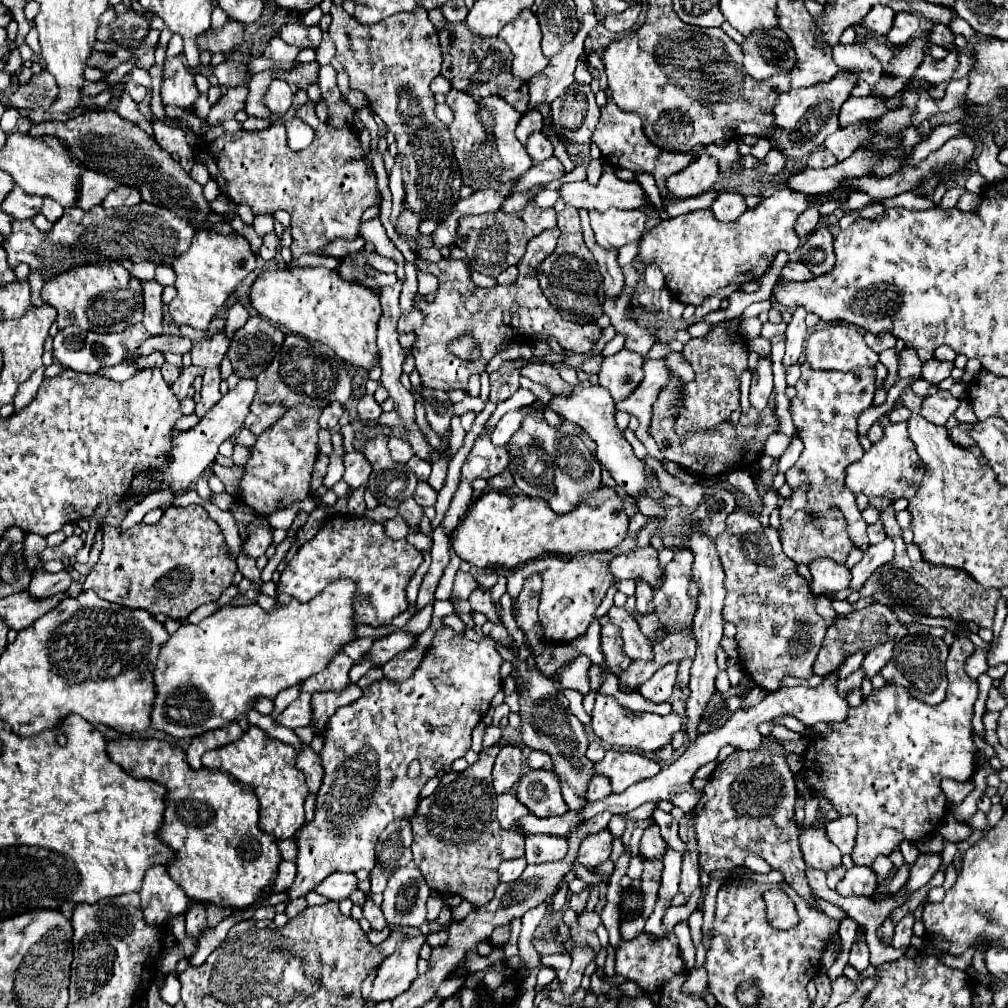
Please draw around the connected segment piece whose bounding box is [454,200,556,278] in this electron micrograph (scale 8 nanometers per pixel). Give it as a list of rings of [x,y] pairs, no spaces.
[[[530,200],[520,212],[514,212],[514,214],[506,214],[498,210],[498,212],[486,212],[480,216],[462,216],[458,220],[458,236],[456,236],[454,246],[466,252],[470,260],[470,268],[474,272],[496,278],[508,266],[518,264],[522,254],[526,252],[526,244],[534,236],[554,226],[556,226],[554,208],[540,208],[534,204],[534,200]]]

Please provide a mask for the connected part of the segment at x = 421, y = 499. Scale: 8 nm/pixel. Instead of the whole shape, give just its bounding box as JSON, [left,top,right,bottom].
[414,482,436,508]

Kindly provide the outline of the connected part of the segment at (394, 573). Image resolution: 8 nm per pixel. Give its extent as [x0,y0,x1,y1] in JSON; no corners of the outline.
[276,514,422,626]

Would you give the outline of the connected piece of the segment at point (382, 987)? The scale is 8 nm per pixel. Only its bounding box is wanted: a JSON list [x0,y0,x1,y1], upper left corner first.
[370,936,426,1002]

